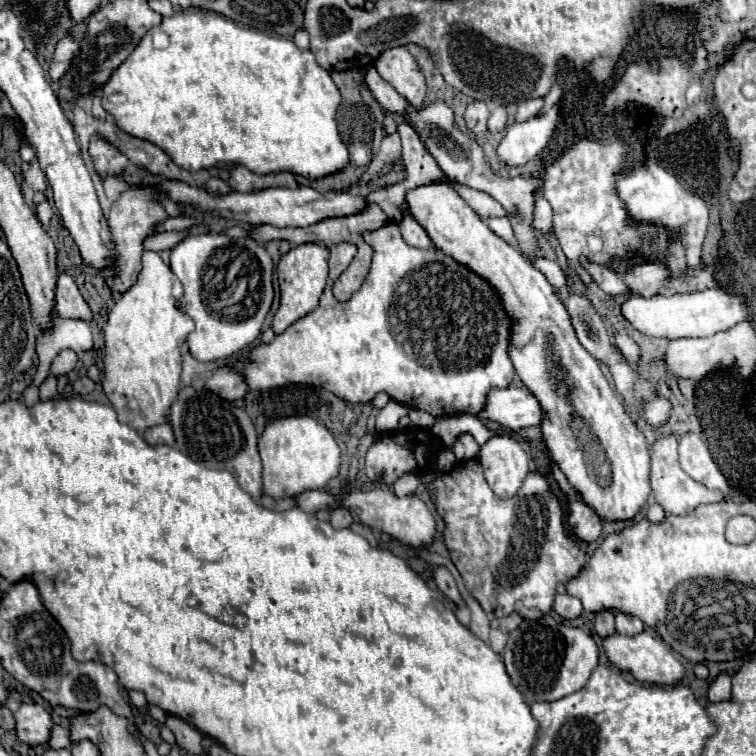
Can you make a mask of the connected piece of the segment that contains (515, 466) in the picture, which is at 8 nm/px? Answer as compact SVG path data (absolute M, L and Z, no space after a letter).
M493 436L481 446L479 462L485 478L499 498L511 498L529 474L529 458L511 436Z

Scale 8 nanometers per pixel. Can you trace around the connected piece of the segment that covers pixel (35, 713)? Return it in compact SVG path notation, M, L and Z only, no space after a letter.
M21 704L15 712L15 732L17 738L29 746L45 744L49 740L49 728L53 720L49 712L37 704Z

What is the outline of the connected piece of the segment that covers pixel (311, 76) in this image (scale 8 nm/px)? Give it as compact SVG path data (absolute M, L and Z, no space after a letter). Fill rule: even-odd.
M201 8L179 10L171 18L163 18L163 22L159 26L151 28L143 36L143 40L137 44L137 48L131 52L131 56L127 56L127 60L123 60L123 64L111 74L107 84L101 88L103 108L115 118L115 124L125 134L141 138L141 140L151 140L151 144L159 144L159 148L163 148L163 152L167 152L167 156L171 156L171 160L175 160L175 164L179 164L181 168L191 170L191 172L201 170L201 168L213 168L213 166L225 168L231 164L241 164L255 174L271 174L271 172L289 170L289 172L301 174L305 178L321 178L321 176L327 176L327 174L333 174L333 172L345 168L349 162L349 156L347 156L345 144L341 142L341 136L337 132L337 122L335 122L335 112L341 102L341 94L339 94L339 88L335 86L335 82L331 80L329 72L323 70L315 62L315 56L309 50L303 52L287 38L269 34L263 30L255 32L253 29L236 23L227 16L221 16L211 10L201 10ZM155 32L165 32L169 36L169 44L165 48L153 46Z

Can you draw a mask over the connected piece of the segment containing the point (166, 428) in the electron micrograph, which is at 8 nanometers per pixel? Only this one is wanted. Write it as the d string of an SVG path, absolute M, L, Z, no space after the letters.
M169 422L151 428L149 434L145 434L145 440L147 440L149 444L167 444L167 446L175 446L175 436L173 436L173 430L171 430Z

